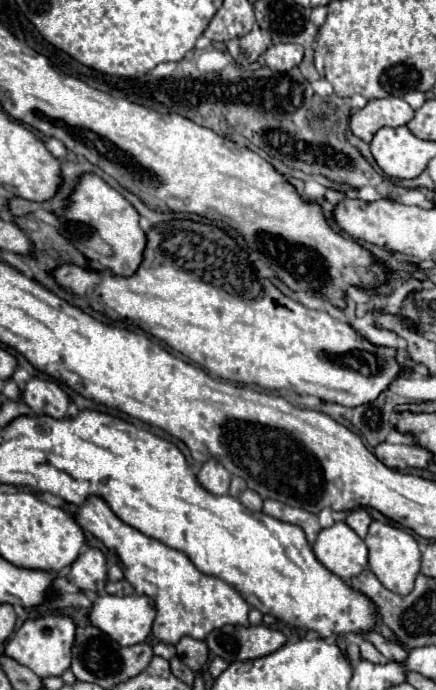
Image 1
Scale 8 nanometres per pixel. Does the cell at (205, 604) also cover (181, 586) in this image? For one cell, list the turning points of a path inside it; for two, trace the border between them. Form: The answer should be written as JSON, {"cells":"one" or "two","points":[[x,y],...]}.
{"cells":"one","points":[[195,596]]}

